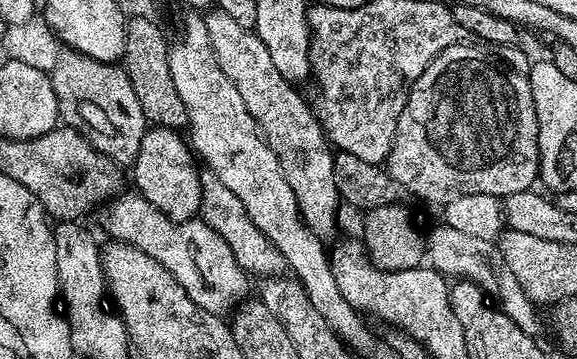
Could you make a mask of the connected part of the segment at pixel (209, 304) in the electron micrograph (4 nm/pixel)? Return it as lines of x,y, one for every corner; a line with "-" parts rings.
126,195
115,196
101,209
101,212
103,211
102,224
106,227
111,241
131,244
136,250
156,258
156,262
163,264
176,278
176,282
180,282
180,286
184,286
188,298
192,298
192,302
196,302
196,306
208,310
213,316
225,317
227,313
247,299
246,280
248,281
248,273
238,265
232,250
228,250
228,244
224,242
224,238
220,238
220,234
216,234
216,230
212,230
212,226
208,226
201,218
177,224
175,220
168,218
160,210
156,210
156,206
152,206
152,202
148,202
142,196

